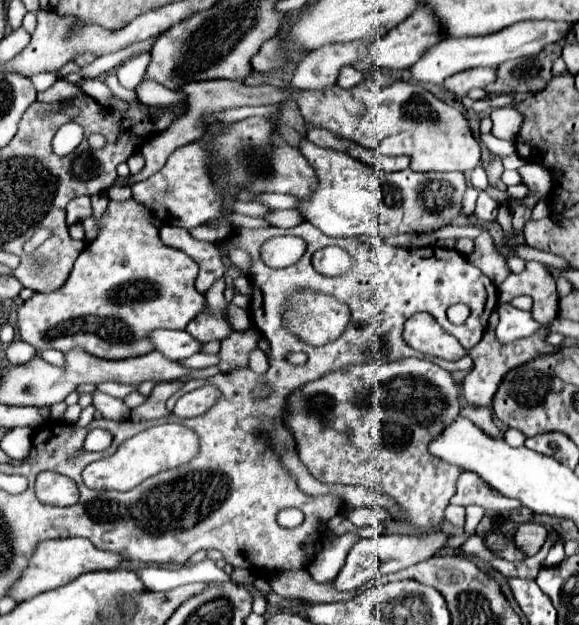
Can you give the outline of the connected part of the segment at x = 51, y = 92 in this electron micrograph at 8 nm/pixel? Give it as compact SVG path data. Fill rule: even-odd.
M59 78L51 88L47 88L45 92L39 92L39 94L37 94L37 100L47 102L47 104L55 104L55 102L63 102L63 100L67 100L67 98L73 98L73 96L77 96L79 92L81 92L79 86L69 84L69 82L65 82L65 80Z

